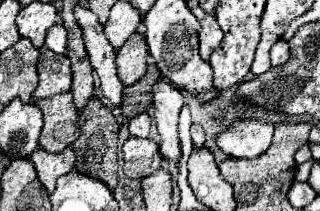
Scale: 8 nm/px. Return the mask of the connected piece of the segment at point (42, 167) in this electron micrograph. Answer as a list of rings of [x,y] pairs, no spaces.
[[[69,147],[59,153],[47,153],[45,149],[37,149],[29,159],[33,161],[33,165],[37,169],[39,181],[45,185],[45,189],[49,193],[55,191],[57,177],[67,175],[75,165],[75,153]]]

